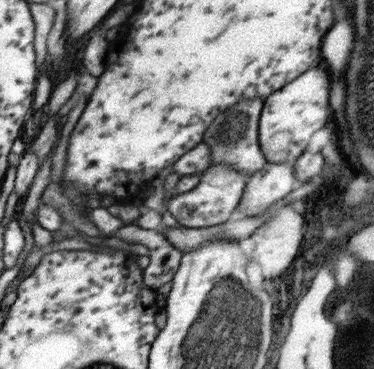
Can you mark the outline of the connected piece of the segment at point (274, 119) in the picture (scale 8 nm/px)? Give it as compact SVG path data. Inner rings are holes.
M306 70L294 82L282 86L266 98L266 110L262 110L262 126L257 126L257 134L262 134L262 150L266 150L267 162L272 164L288 164L294 161L304 150L308 136L324 126L328 116L328 78L322 70Z

